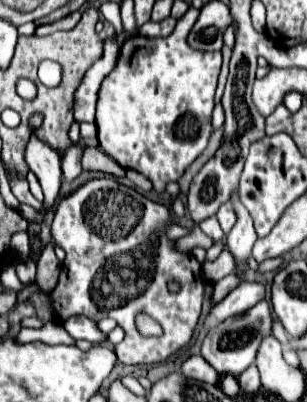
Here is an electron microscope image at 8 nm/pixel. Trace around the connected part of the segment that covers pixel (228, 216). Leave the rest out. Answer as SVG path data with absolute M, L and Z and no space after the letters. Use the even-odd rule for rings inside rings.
M229 201L229 203L221 205L221 209L217 211L217 221L221 223L221 229L223 229L225 233L229 233L229 231L233 229L235 219L237 219L237 215L233 213L233 203Z

